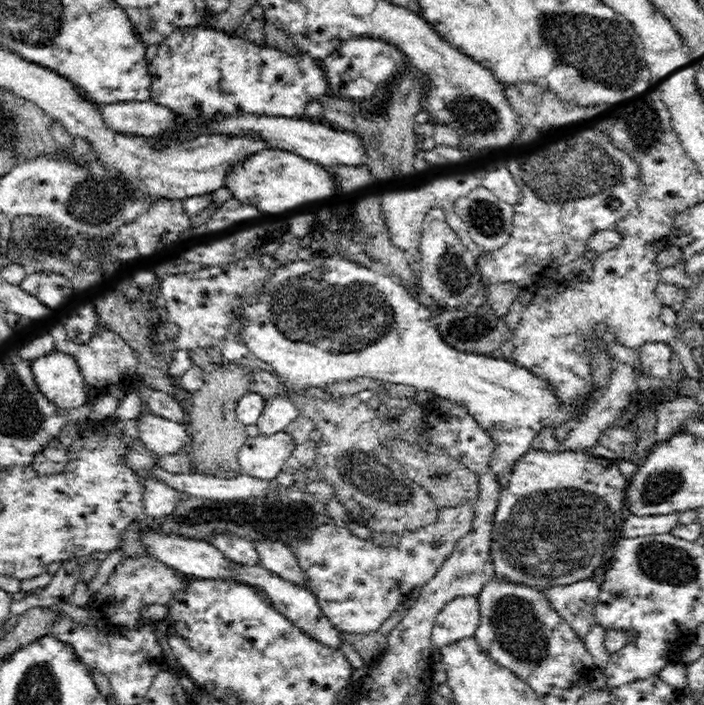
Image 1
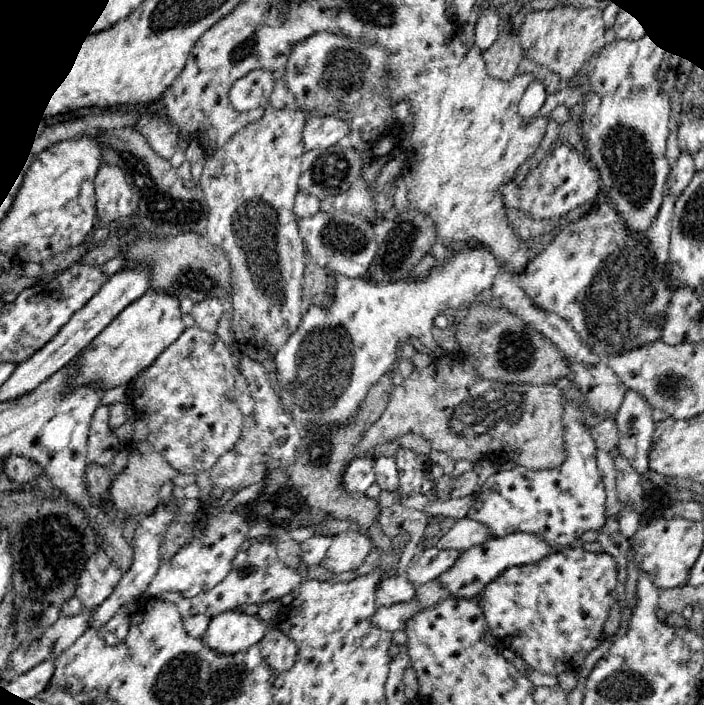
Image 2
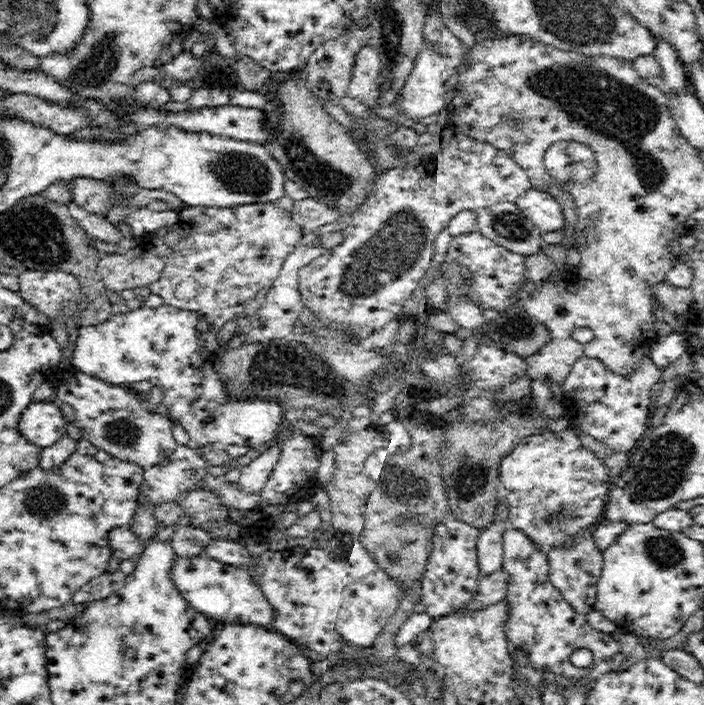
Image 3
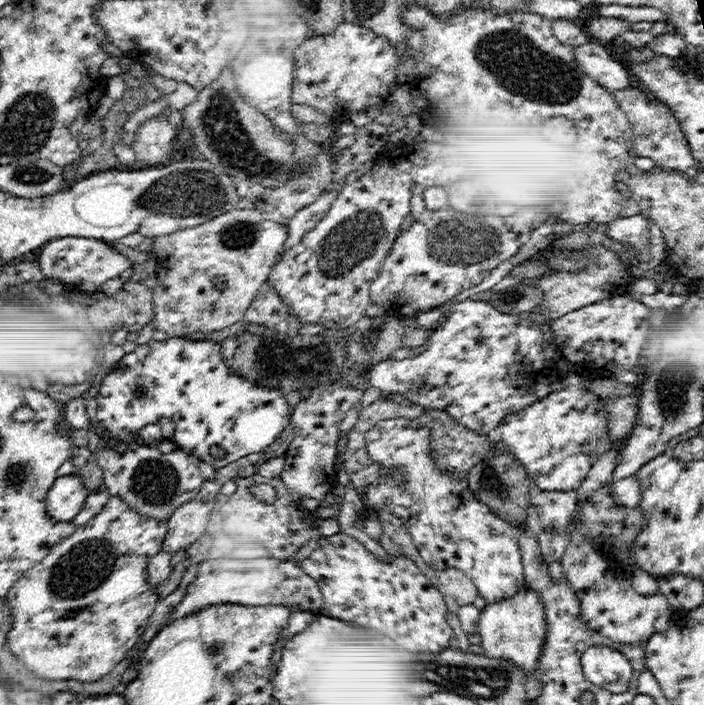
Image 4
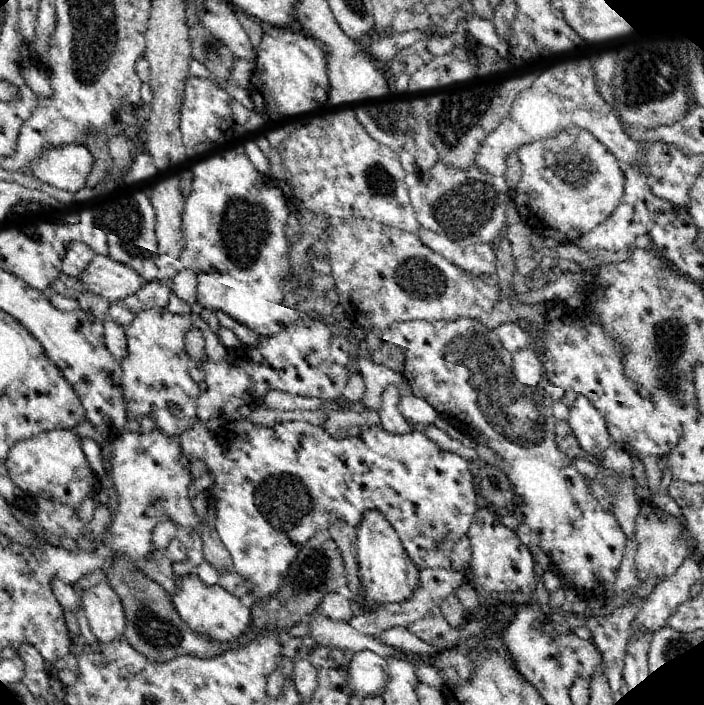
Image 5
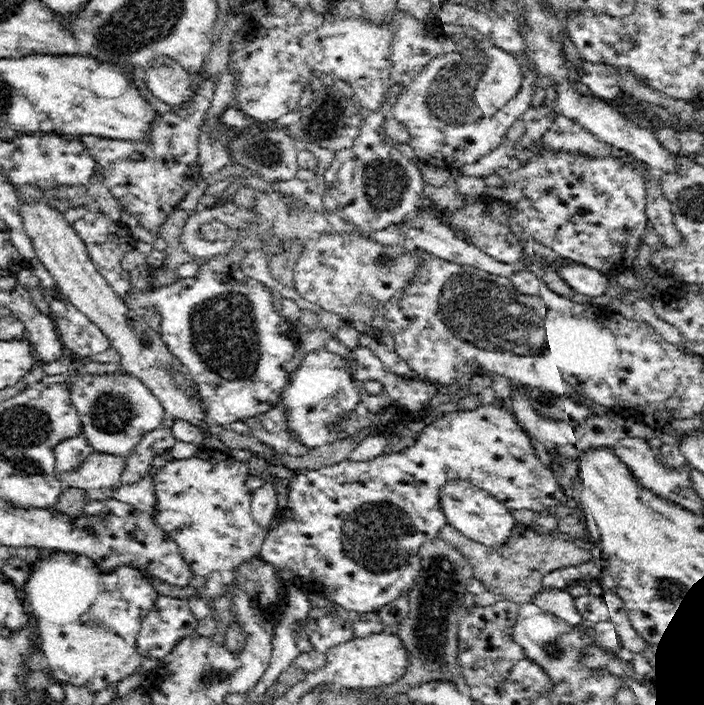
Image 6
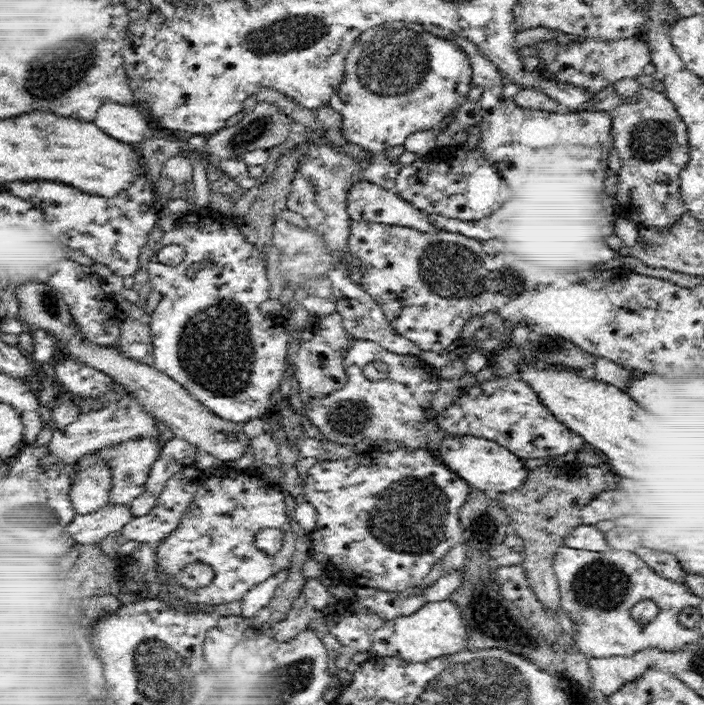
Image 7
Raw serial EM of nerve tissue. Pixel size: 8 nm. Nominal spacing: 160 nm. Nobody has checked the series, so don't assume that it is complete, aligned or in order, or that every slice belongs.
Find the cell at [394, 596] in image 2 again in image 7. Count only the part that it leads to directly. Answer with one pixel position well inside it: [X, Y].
[156, 668]

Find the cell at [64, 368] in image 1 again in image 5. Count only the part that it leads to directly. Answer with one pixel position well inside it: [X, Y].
[68, 167]

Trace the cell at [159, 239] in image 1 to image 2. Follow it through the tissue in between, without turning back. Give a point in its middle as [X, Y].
[102, 445]

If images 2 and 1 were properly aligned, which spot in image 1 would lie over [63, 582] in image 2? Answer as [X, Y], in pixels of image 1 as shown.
[31, 261]

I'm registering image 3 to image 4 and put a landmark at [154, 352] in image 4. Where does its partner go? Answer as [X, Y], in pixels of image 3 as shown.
[152, 315]

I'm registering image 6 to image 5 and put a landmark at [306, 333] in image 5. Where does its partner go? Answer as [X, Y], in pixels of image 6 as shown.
[302, 388]

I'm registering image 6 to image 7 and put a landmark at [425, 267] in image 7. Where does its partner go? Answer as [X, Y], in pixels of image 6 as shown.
[446, 299]

